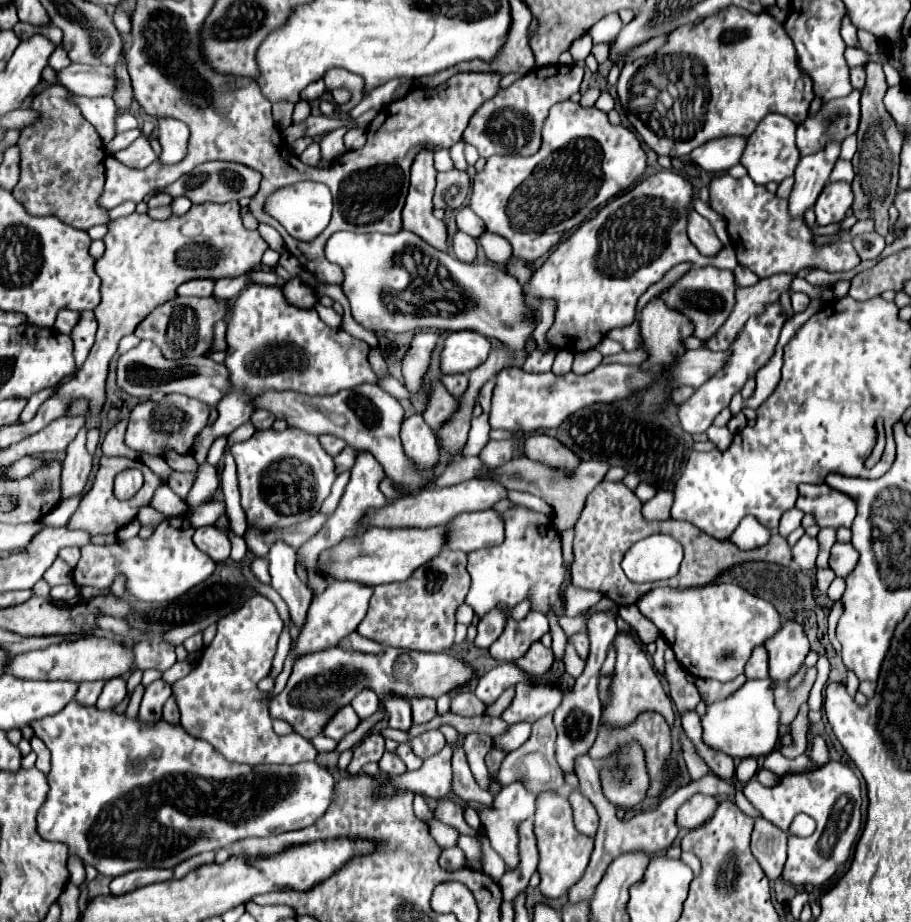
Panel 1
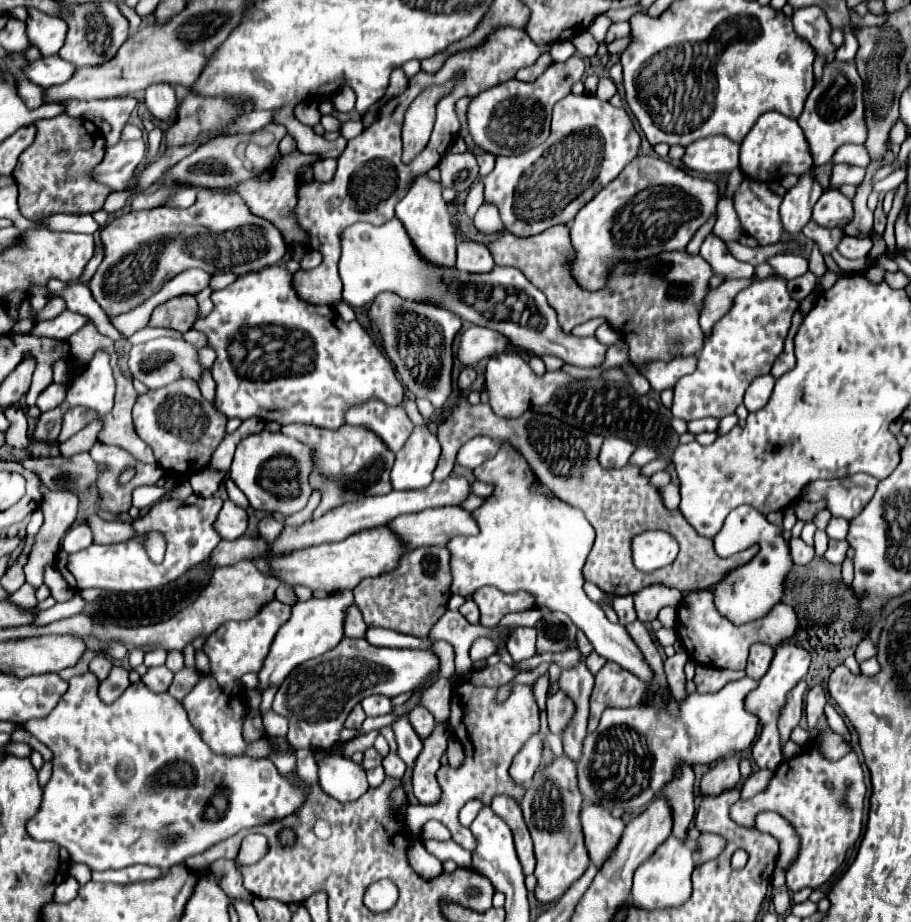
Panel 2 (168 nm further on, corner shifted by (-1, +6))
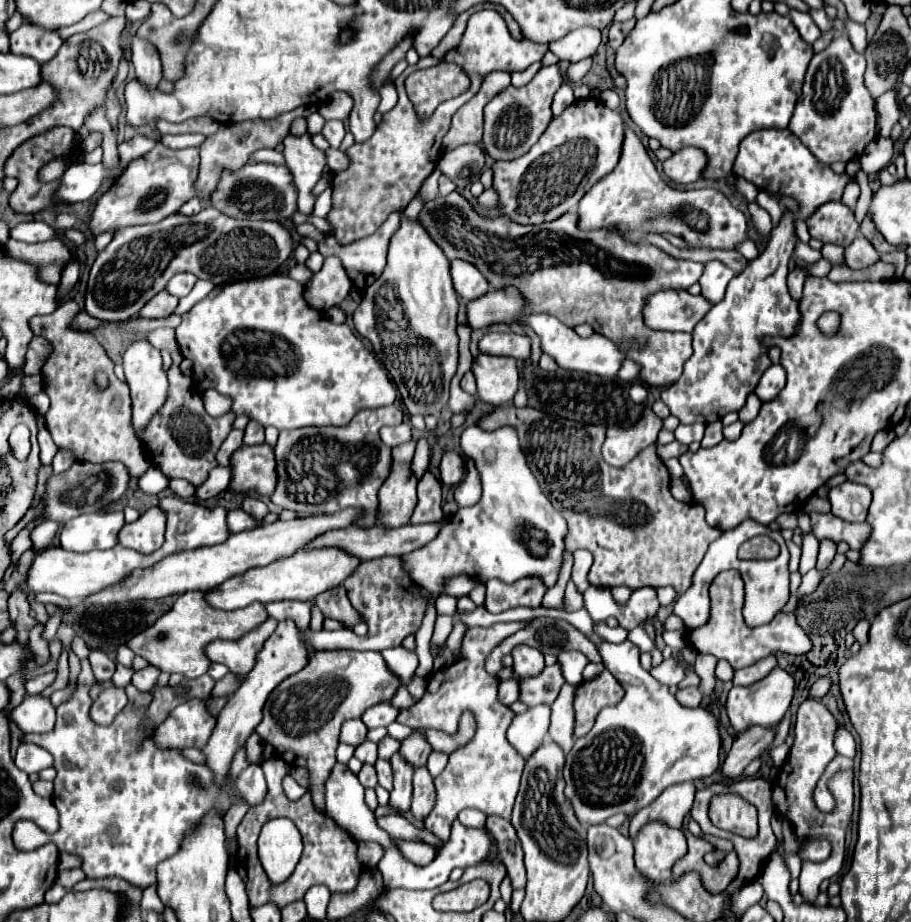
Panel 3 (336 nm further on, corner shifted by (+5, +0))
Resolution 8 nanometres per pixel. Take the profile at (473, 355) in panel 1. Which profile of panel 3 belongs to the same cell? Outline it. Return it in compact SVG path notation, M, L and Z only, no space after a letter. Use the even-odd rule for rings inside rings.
M487 333L479 339L479 351L487 355L507 355L513 359L529 359L529 337L515 333Z

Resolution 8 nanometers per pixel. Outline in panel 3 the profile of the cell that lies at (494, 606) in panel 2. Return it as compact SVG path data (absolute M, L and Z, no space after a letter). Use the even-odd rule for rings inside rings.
M527 577L513 585L505 585L493 579L487 583L487 595L483 607L489 613L501 613L519 605L539 607L543 595L545 595L545 585L539 579Z

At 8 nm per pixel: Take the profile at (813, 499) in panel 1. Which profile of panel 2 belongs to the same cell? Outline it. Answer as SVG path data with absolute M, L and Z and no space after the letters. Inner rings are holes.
M857 473L853 477L833 481L813 481L807 485L803 499L819 501L825 497L831 515L853 519L863 511L863 507L873 497L877 483L879 479L869 477L867 473Z

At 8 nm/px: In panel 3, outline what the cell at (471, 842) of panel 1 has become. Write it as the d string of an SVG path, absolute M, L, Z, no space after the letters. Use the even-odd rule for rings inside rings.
M379 817L379 827L387 829L393 839L413 839L413 841L425 841L433 847L443 847L443 841L439 837L431 835L427 829L419 829L413 823L409 823L403 817Z

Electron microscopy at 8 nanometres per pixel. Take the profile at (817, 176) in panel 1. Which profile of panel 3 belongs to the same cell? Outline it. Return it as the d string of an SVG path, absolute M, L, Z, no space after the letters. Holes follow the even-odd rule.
M785 209L781 221L769 233L765 251L729 283L725 299L697 323L693 331L693 355L685 363L683 375L661 393L661 401L681 423L709 425L731 411L739 411L771 365L763 339L795 333L799 303L791 299L785 283L789 273L787 265L799 241L795 221L797 215Z

